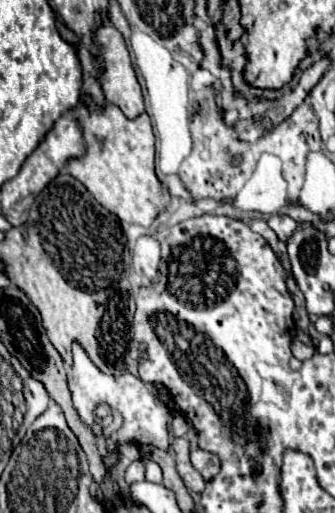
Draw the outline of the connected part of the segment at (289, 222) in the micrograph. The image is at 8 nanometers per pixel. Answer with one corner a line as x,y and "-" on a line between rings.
277,215
269,217
267,225
277,233
277,237
281,241
287,241
295,233
295,229
297,229
297,223
291,217
277,217

